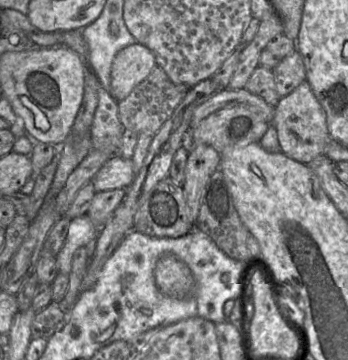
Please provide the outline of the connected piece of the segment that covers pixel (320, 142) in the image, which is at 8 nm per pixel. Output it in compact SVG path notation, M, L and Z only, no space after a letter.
M304 80L290 94L280 98L275 106L273 121L270 125L277 131L282 153L291 159L307 165L318 156L325 154L329 141L326 113L307 80Z

